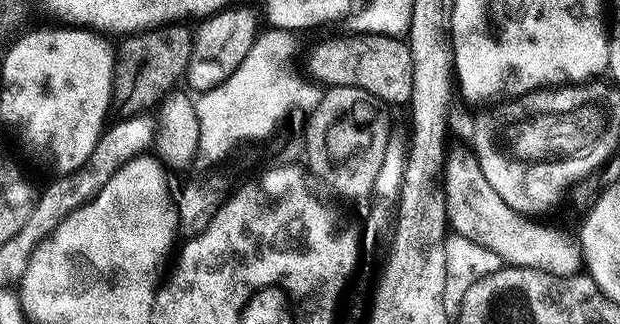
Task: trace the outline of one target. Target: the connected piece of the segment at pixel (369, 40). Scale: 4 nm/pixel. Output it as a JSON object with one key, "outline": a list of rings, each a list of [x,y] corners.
{"outline":[[[343,33],[337,39],[324,39],[308,55],[308,71],[317,84],[325,88],[358,86],[380,99],[385,105],[411,101],[413,68],[411,51],[403,38],[395,35],[357,35]]]}

